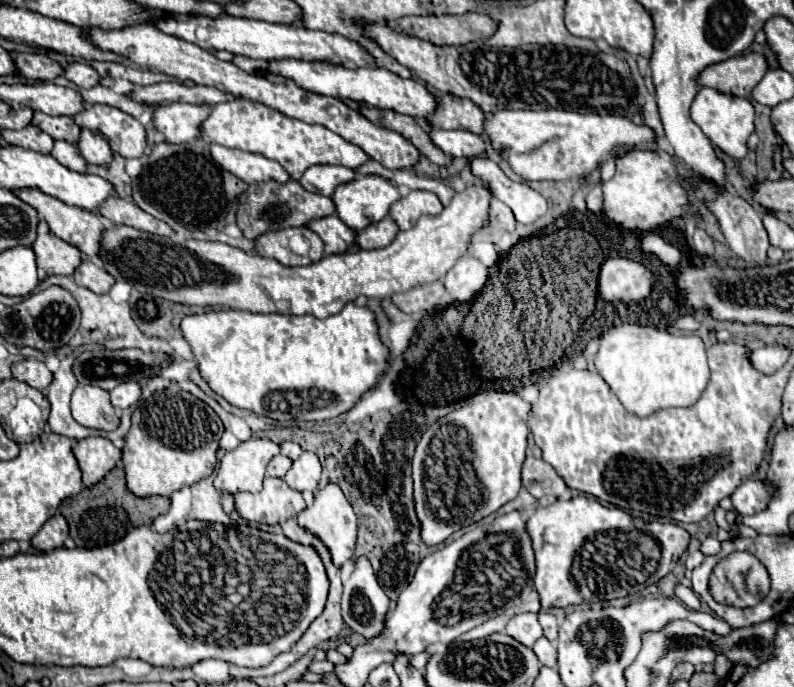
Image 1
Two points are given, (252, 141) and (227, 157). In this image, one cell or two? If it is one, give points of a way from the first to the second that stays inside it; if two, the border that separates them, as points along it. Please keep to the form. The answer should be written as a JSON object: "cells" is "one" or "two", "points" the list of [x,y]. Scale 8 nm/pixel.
{"cells":"two","points":[[210,145],[220,144],[227,148],[238,148],[245,152],[262,154],[269,158],[269,160],[275,160],[275,162],[278,162],[283,167]]}

